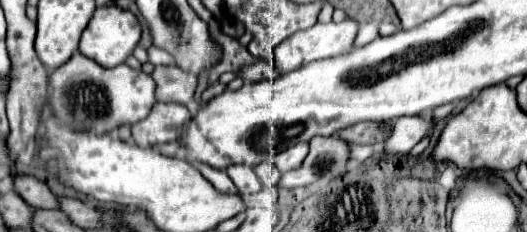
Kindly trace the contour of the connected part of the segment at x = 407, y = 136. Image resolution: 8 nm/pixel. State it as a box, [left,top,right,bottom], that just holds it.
[383,116,435,154]

